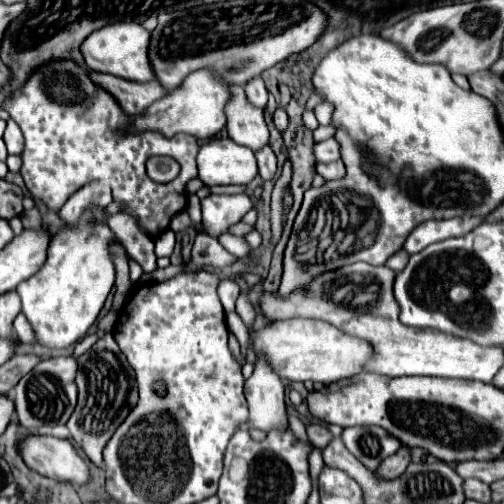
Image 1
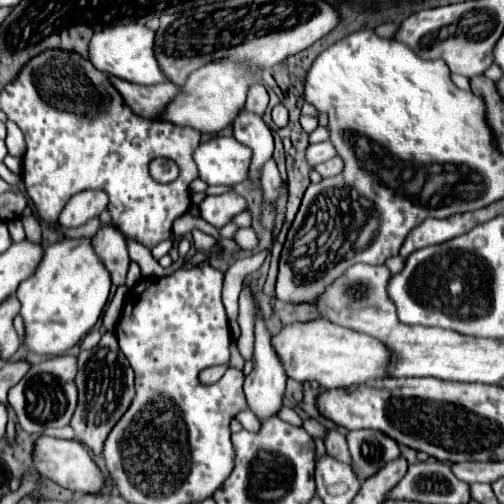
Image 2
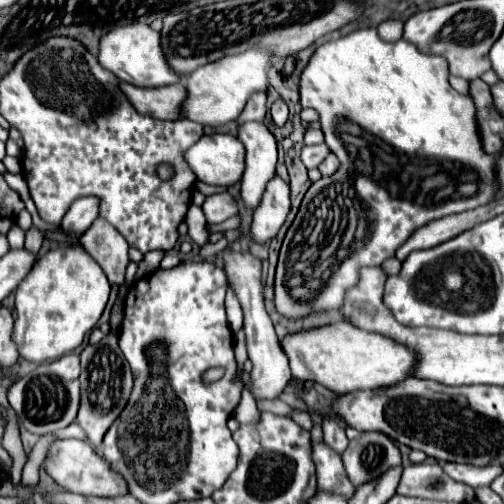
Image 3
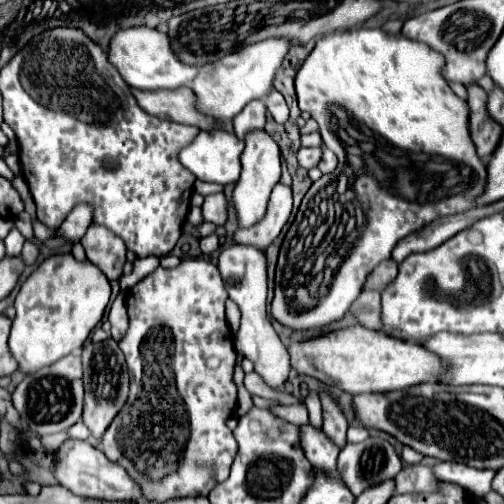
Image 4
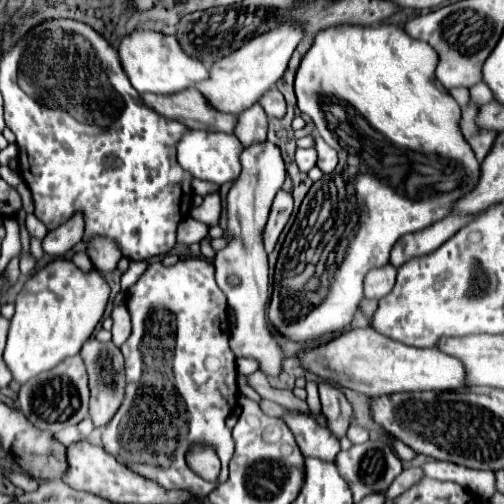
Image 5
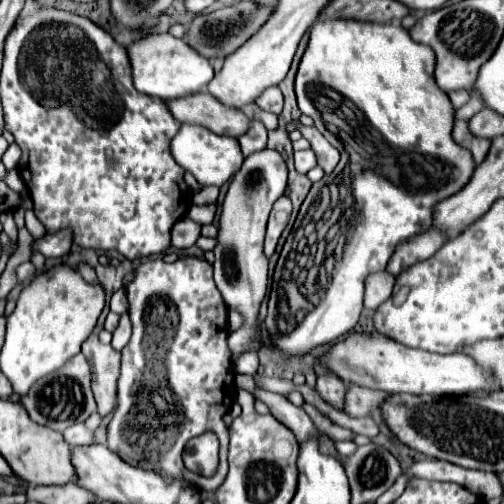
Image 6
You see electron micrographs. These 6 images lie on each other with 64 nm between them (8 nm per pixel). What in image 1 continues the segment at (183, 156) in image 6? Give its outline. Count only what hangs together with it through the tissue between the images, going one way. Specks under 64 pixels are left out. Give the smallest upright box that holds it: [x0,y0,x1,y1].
[198,138,256,186]

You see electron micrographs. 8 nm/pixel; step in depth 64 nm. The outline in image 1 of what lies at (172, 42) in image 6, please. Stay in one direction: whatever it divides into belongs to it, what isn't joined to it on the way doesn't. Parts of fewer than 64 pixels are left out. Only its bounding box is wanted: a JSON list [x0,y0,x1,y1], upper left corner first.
[80,24,154,82]

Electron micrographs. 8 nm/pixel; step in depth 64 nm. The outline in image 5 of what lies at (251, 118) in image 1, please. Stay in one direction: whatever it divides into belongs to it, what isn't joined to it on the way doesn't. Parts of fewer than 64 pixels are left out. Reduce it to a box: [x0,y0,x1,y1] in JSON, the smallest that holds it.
[216,140,286,378]

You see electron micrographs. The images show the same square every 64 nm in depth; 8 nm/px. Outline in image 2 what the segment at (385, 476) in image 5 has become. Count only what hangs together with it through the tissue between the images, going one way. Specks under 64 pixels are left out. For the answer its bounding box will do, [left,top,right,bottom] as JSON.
[346,430,400,480]

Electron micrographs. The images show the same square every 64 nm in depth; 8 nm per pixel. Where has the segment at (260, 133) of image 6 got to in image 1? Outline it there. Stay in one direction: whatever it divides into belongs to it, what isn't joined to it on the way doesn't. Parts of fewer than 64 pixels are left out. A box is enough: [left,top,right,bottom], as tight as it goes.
[244,76,268,108]

